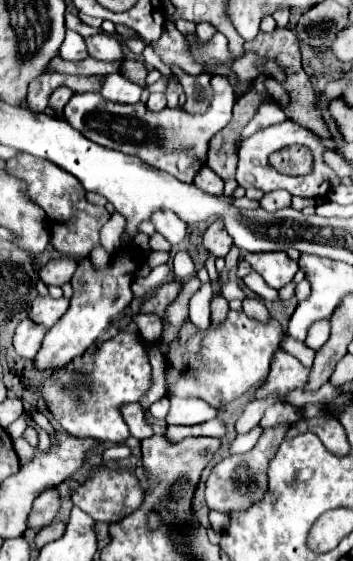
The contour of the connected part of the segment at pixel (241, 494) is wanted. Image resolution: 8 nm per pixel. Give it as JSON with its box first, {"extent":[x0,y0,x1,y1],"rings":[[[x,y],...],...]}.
{"extent":[206,426,286,512],"rings":[[[278,426],[278,428],[270,428],[266,430],[258,444],[246,452],[246,454],[236,454],[236,456],[228,456],[226,460],[222,460],[220,464],[216,464],[212,468],[212,474],[206,482],[206,502],[210,506],[210,510],[218,510],[218,512],[240,512],[244,508],[250,508],[252,504],[260,502],[264,498],[264,492],[268,490],[268,464],[272,460],[272,456],[276,454],[278,446],[284,440],[284,432],[286,426]]]}

